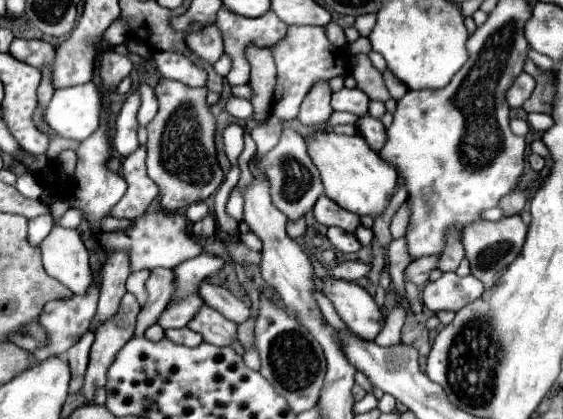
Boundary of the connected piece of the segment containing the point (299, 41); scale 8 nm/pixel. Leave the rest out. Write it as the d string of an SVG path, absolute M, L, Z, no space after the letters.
M288 26L288 34L276 44L274 48L274 60L278 68L278 80L274 90L274 106L272 114L282 120L292 120L298 116L300 104L304 96L310 92L314 82L326 82L334 76L346 78L350 72L350 54L346 48L336 50L322 26Z

